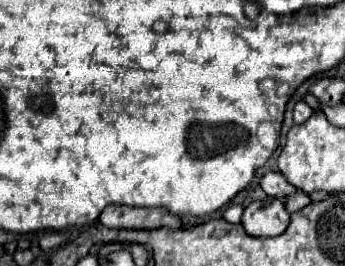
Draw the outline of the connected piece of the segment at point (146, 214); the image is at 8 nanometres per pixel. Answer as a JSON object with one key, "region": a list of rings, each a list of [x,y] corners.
{"region":[[[109,205],[109,209],[103,209],[99,221],[109,229],[183,227],[181,217],[173,217],[173,213],[165,213],[165,209],[125,209],[123,205]]]}

